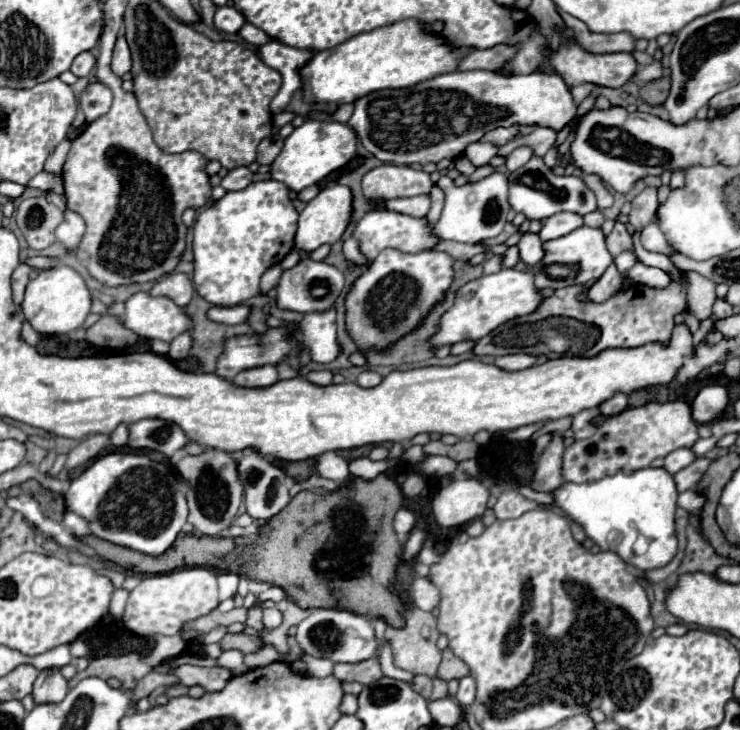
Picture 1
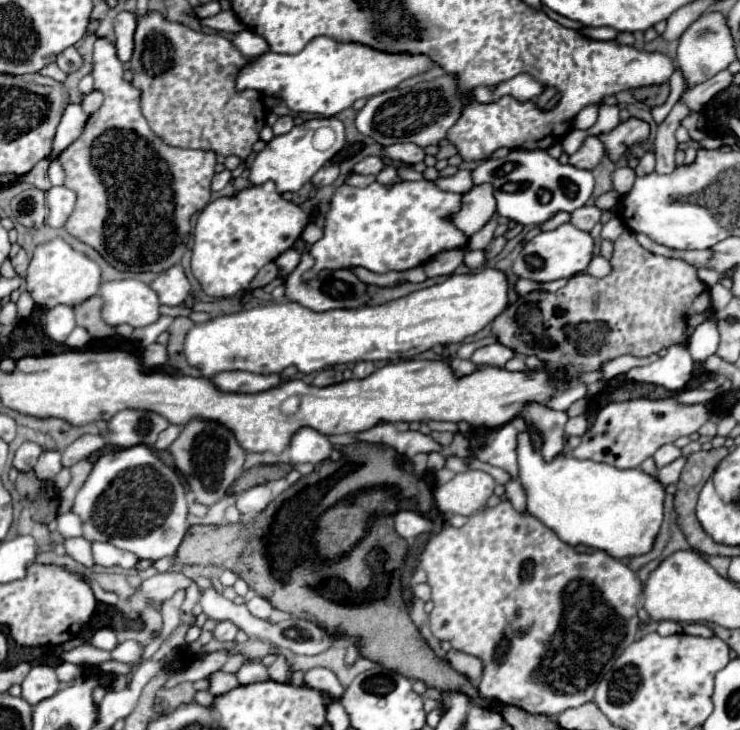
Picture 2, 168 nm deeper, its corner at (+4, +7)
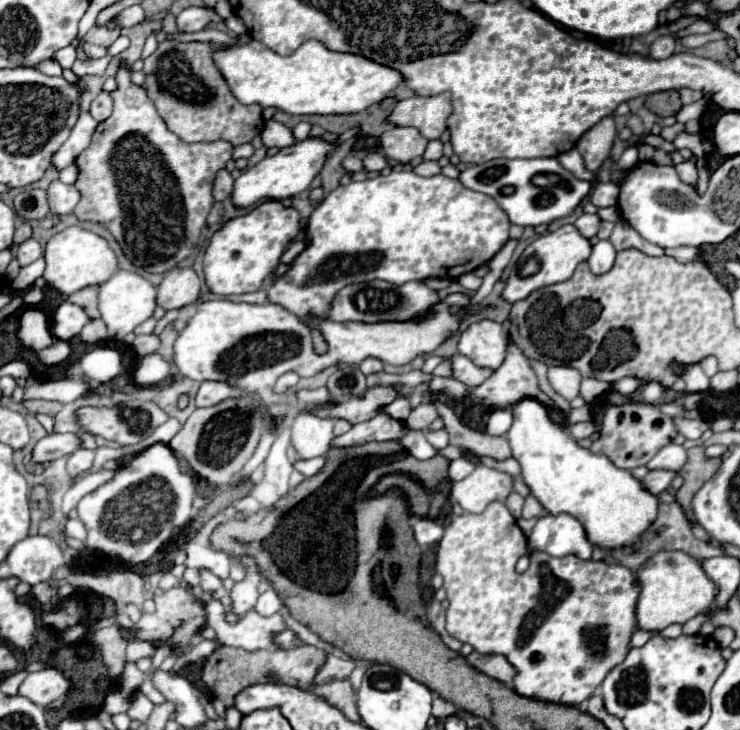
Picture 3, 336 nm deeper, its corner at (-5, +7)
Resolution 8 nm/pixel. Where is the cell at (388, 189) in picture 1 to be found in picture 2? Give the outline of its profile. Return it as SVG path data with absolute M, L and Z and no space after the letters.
M368 156L368 158L360 160L360 162L354 166L354 172L356 172L356 174L364 174L364 176L368 176L368 174L376 176L384 166L386 166L386 164L384 164L382 158L378 158L378 156Z

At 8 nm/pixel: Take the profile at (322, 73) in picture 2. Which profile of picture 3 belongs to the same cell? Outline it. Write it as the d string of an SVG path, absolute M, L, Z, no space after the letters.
M257 40L217 46L211 54L229 90L241 104L271 106L287 114L353 114L387 98L401 84L401 74L357 54L331 52L317 40L303 42L293 54L279 56Z

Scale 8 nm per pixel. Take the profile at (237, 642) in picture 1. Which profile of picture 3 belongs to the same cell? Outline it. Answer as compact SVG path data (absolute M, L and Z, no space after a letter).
M309 644L297 646L293 650L257 650L257 652L223 646L203 662L203 682L213 692L215 698L219 698L227 708L231 708L235 704L235 696L253 684L281 682L287 686L309 690L317 670L325 660L327 652Z

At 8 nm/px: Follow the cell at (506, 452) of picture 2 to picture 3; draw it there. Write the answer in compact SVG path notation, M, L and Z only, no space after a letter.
M377 414L371 420L365 420L361 424L355 424L349 432L333 438L331 448L345 448L345 446L357 446L357 444L365 444L365 442L373 442L373 440L397 440L399 436L403 436L405 424L401 420L389 418L385 414Z

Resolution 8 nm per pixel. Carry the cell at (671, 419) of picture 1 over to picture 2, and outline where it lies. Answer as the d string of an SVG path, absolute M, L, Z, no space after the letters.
M638 398L628 402L610 402L598 412L594 424L582 436L580 446L574 448L570 454L578 460L588 458L616 468L638 468L660 446L676 442L680 436L690 436L698 432L708 416L710 410L706 404L680 404L676 398Z

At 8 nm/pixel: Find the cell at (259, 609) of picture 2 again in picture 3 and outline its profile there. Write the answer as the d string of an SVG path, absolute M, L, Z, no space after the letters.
M269 588L269 590L265 590L265 592L259 596L259 600L257 600L257 604L255 604L255 610L257 610L259 614L269 616L269 614L279 612L281 606L283 606L281 596L275 592L275 588Z

